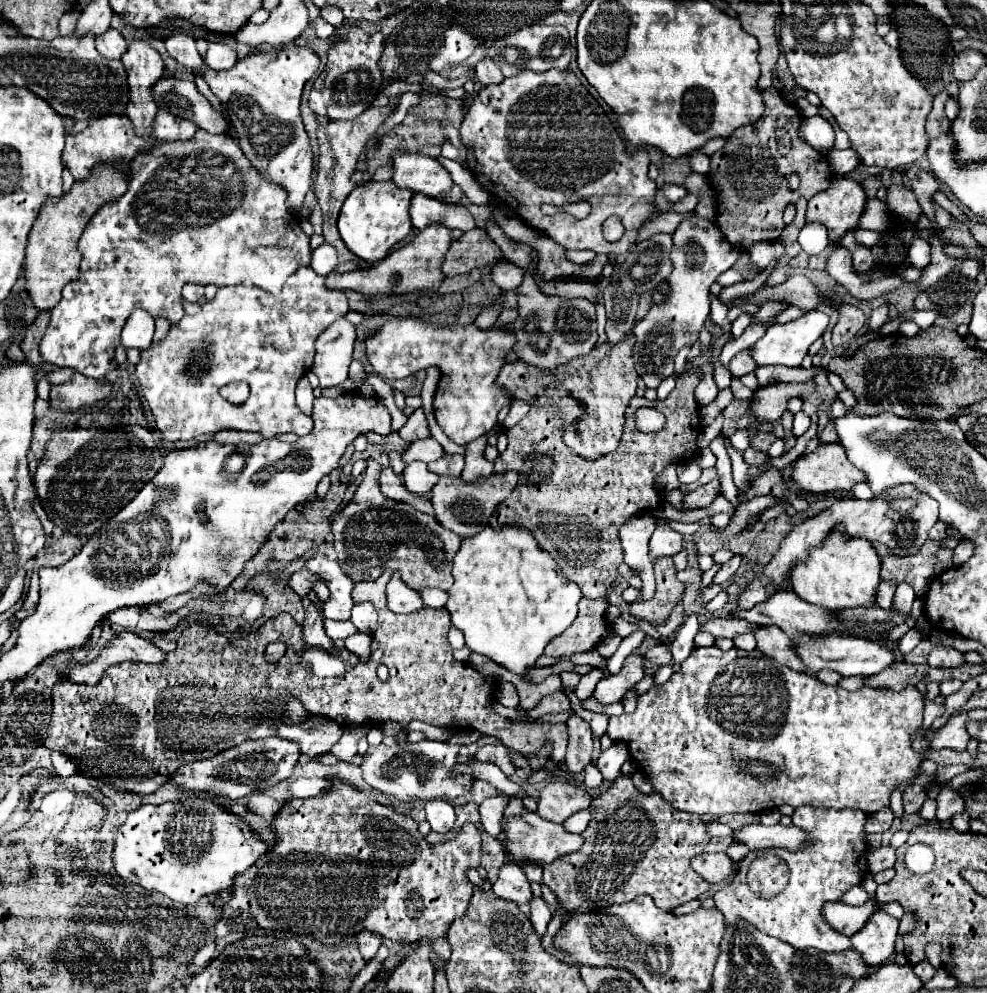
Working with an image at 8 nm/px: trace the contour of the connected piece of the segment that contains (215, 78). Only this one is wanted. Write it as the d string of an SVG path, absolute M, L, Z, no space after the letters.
M297 43L285 47L263 47L239 59L229 71L203 69L211 91L221 99L231 125L239 133L239 147L251 165L271 183L287 191L287 207L297 215L313 181L313 151L303 129L299 103L305 83L319 67L319 57Z

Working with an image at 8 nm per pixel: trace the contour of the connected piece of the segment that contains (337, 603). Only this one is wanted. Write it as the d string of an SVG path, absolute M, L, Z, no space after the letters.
M315 553L313 559L307 561L307 569L321 575L329 583L331 599L325 603L325 617L333 621L347 621L351 617L351 589L353 581L341 571L337 561L331 561L323 553Z

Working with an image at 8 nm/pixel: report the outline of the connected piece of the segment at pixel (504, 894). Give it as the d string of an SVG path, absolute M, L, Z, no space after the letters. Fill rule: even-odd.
M505 863L499 871L499 879L493 885L493 893L501 899L513 901L517 905L525 905L533 899L533 891L531 891L531 883L527 879L527 875L523 873L521 867L517 867L515 863Z

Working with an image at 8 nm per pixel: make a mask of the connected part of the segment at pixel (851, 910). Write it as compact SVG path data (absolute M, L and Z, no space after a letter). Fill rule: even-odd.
M871 901L859 905L859 907L853 907L853 905L845 905L845 903L827 903L825 905L825 919L829 921L829 925L839 931L839 933L845 933L847 937L855 935L867 921L869 917L873 915L875 907Z

